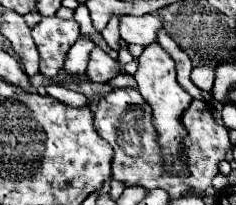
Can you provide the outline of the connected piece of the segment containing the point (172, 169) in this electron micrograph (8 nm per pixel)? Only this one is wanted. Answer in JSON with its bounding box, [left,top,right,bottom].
[133,43,191,177]

